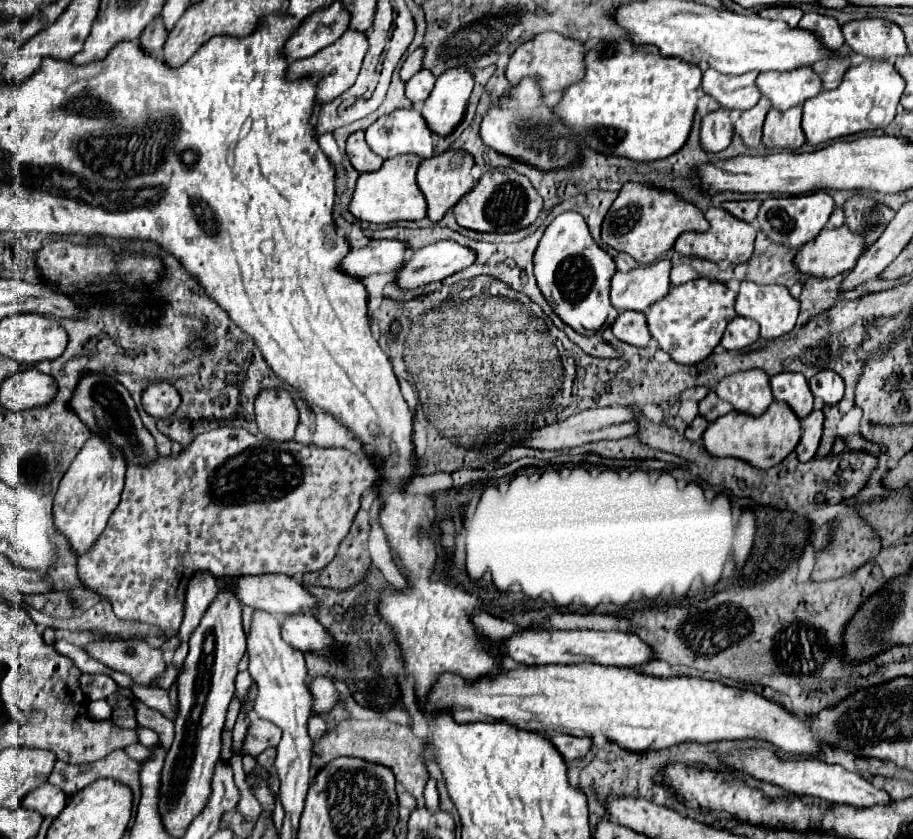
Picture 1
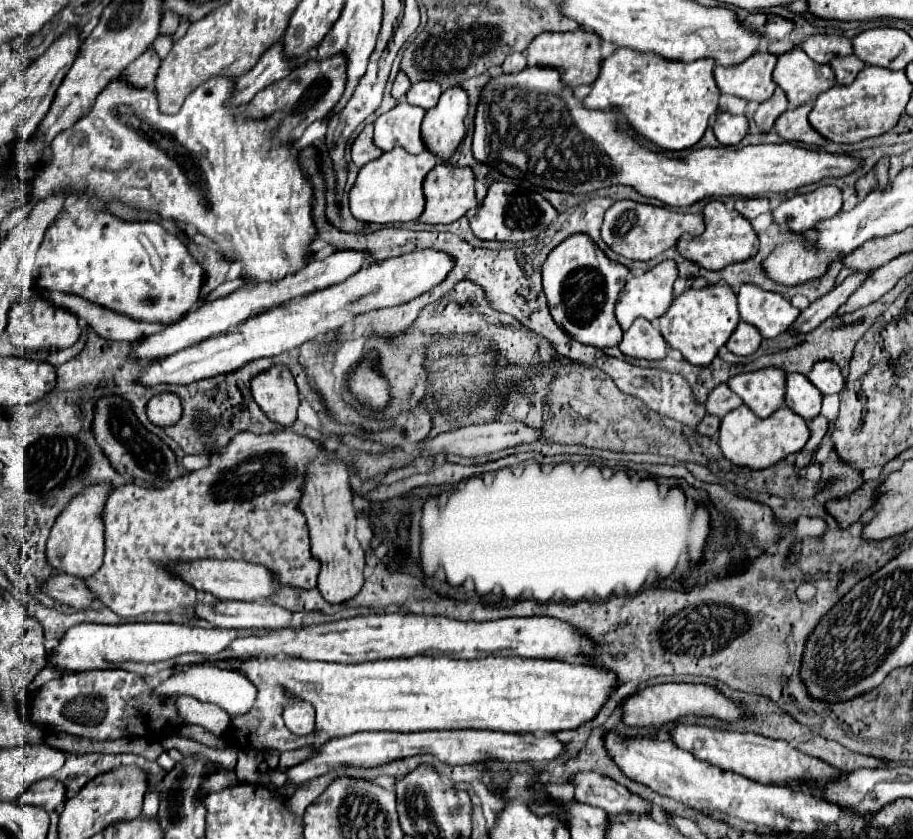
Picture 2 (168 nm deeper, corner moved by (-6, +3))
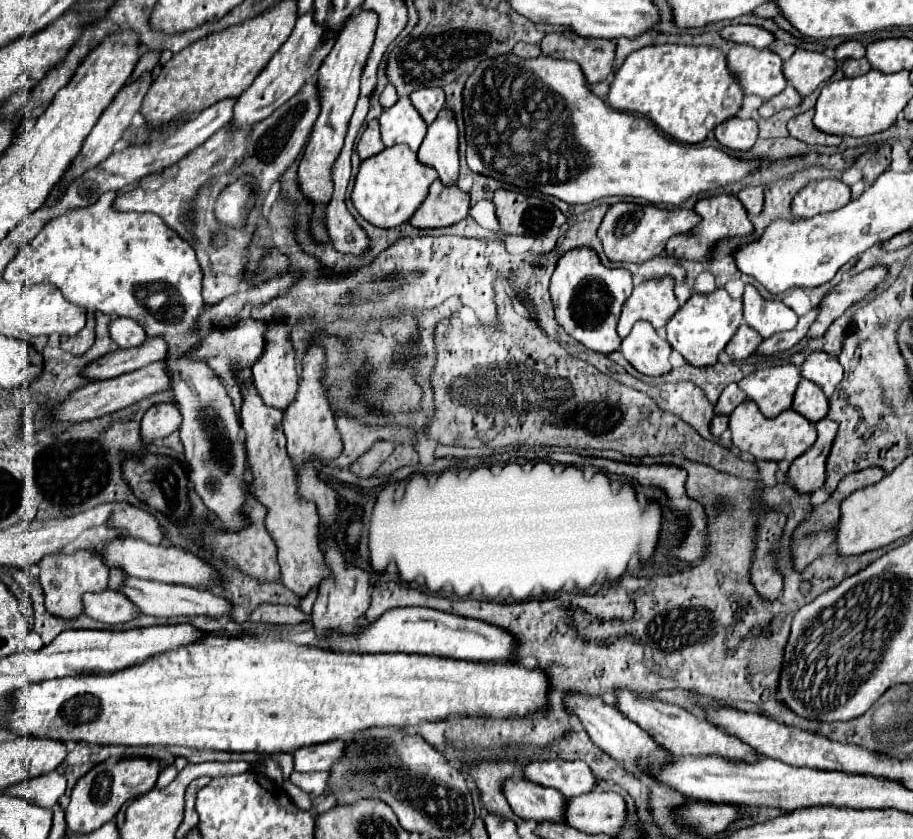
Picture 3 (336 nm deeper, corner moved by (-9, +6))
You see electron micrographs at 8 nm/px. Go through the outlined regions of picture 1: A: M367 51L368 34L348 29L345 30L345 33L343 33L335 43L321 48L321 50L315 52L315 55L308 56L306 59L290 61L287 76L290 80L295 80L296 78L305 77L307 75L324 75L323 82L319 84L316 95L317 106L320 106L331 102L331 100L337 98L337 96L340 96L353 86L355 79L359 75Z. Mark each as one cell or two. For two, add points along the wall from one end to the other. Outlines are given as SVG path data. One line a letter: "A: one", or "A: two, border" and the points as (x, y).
A: one

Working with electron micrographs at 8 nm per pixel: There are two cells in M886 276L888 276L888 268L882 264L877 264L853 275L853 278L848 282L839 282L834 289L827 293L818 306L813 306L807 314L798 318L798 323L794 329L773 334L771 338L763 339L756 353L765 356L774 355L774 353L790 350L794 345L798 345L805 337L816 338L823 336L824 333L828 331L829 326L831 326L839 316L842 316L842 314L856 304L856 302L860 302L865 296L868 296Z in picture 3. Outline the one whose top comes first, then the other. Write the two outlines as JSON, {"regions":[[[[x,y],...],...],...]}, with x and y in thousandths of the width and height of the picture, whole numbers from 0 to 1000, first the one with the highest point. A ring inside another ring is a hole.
{"regions":[[[[961,315],[934,328],[929,336],[919,336],[897,361],[898,374],[887,389],[884,403],[901,400],[919,377],[951,353],[970,329],[973,329],[973,319]]],[[[897,364],[890,365],[884,374],[874,379],[874,385],[870,392],[847,398],[844,403],[836,404],[828,421],[842,424],[848,423],[848,421],[863,418],[870,411],[874,411],[880,403],[884,402],[884,396],[889,385],[896,379],[898,369]]]]}

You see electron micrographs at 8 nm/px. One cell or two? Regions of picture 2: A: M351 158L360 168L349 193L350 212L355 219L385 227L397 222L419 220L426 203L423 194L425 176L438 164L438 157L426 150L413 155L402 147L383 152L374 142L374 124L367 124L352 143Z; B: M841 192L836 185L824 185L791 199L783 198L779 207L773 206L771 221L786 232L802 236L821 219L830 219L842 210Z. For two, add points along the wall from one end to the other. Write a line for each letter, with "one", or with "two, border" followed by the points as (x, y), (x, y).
A: two, border (384, 152), (371, 160), (359, 167)
B: one

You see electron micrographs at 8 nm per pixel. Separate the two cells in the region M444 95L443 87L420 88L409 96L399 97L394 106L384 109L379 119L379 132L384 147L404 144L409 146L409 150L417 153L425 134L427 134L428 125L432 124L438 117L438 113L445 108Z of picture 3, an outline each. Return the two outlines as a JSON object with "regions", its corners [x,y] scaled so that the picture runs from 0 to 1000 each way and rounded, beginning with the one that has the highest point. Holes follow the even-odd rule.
{"regions":[[[[485,104],[460,105],[448,113],[451,125],[468,149],[473,148],[480,135],[487,129],[487,110]]],[[[448,114],[437,116],[432,126],[421,130],[415,142],[415,157],[421,175],[442,172],[455,182],[468,160],[468,153],[469,149],[451,125]]]]}

